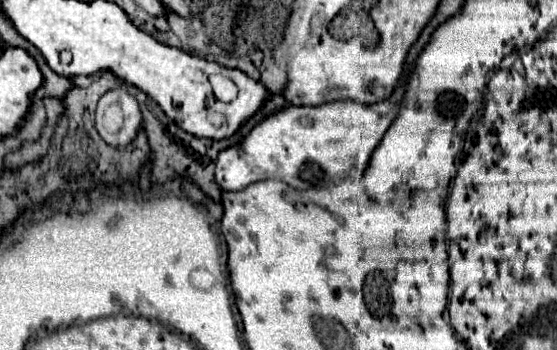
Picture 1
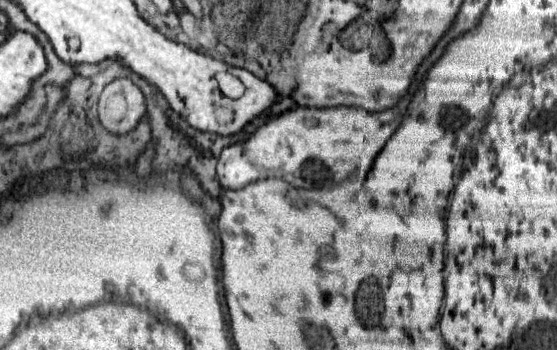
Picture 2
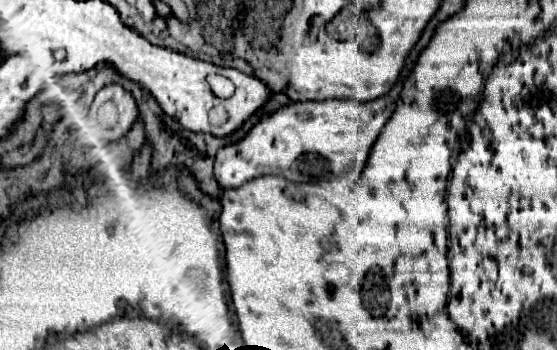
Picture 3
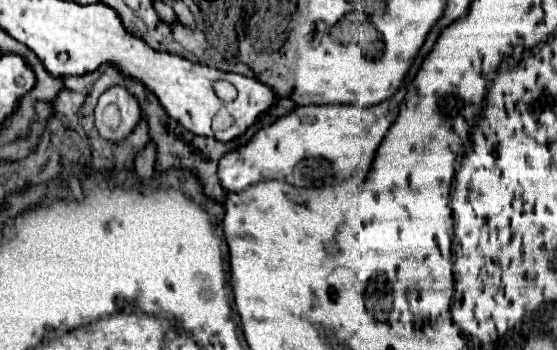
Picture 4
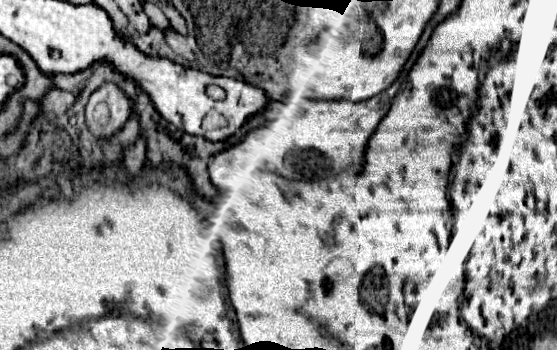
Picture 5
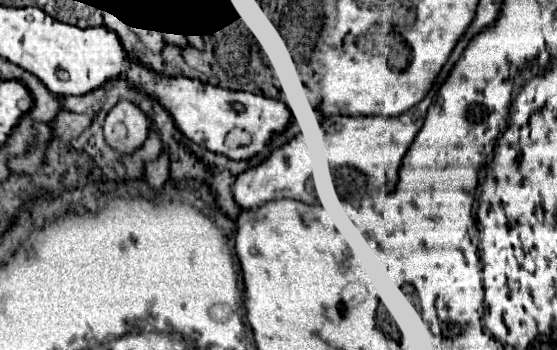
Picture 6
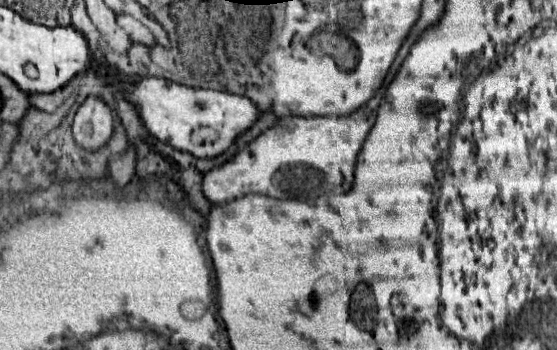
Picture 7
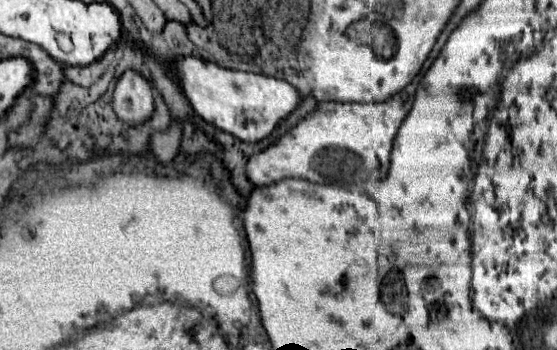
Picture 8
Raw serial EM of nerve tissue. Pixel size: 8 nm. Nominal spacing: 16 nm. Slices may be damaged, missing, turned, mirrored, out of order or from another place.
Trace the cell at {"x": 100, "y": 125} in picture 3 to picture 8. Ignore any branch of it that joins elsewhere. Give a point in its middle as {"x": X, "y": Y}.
{"x": 134, "y": 98}

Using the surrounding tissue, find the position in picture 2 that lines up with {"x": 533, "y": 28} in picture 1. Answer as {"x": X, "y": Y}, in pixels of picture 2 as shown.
{"x": 547, "y": 47}

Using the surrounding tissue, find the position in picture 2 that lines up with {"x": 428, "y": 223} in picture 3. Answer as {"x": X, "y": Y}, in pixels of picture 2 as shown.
{"x": 427, "y": 238}

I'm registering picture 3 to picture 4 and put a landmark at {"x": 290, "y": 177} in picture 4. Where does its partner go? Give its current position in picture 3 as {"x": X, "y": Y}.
{"x": 287, "y": 173}

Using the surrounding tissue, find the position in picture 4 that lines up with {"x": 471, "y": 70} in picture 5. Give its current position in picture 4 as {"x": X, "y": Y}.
{"x": 479, "y": 78}

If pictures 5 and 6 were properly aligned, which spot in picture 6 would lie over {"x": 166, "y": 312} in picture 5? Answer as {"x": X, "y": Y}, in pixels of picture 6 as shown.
{"x": 185, "y": 325}

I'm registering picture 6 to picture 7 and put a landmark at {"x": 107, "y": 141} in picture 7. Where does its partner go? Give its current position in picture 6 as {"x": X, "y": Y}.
{"x": 141, "y": 141}

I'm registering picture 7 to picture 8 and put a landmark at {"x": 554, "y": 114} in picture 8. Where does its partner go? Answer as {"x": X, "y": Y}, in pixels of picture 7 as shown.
{"x": 518, "y": 127}

